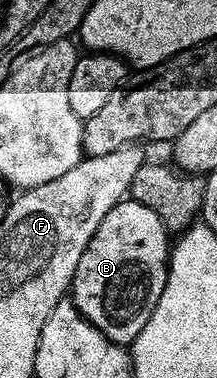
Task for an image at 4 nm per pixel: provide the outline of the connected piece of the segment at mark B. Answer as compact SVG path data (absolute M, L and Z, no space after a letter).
M122 200L103 218L87 250L83 250L83 258L79 258L71 285L73 307L110 342L132 345L163 294L170 251L171 236L159 214L138 200Z

